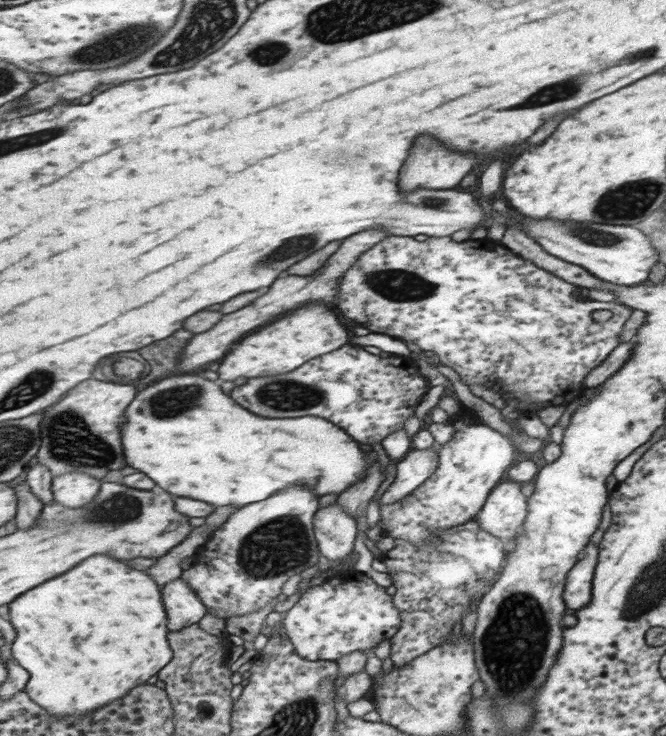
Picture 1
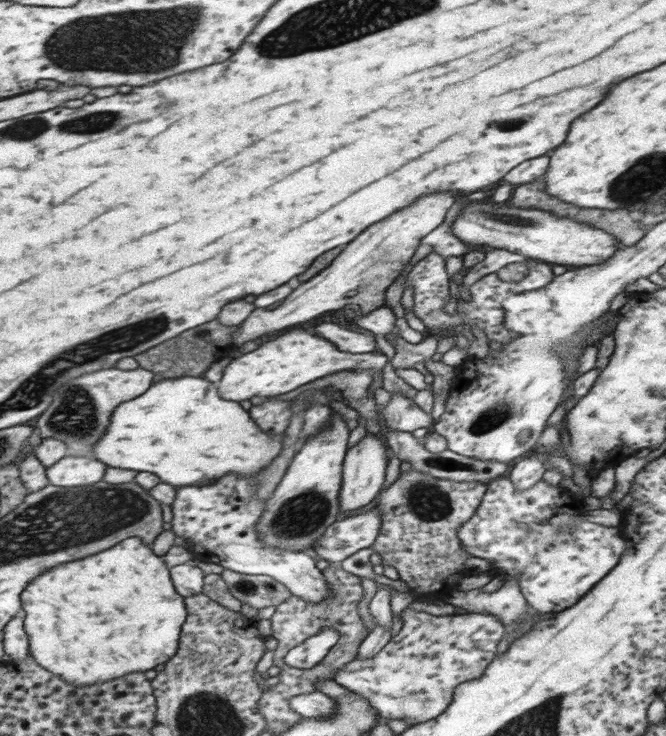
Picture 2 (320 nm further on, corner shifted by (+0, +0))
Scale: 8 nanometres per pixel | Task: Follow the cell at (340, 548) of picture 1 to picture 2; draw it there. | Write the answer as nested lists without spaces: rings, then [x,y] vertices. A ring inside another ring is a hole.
[[[366,432],[346,456],[342,482],[341,513],[353,513],[369,504],[379,492],[385,476],[385,444]]]

